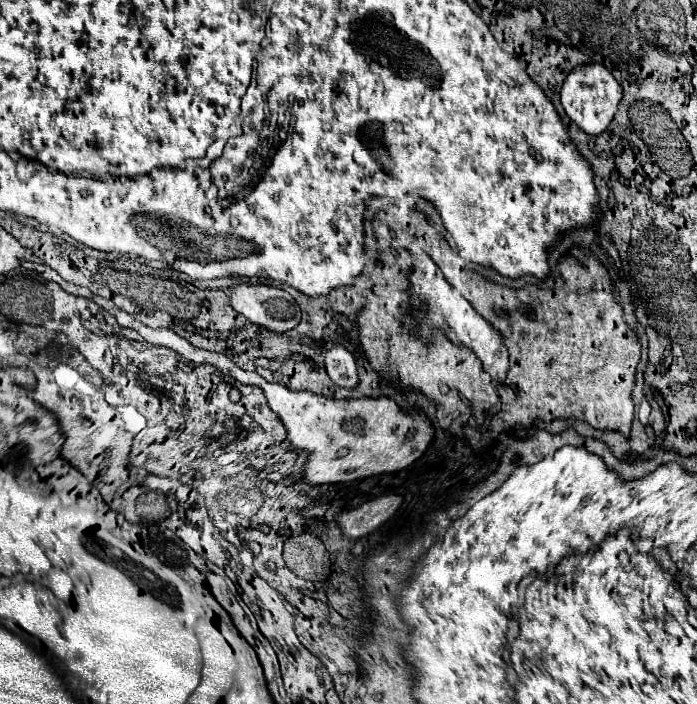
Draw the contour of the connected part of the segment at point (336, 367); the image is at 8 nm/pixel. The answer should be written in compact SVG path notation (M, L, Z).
M335 345L333 349L329 349L329 353L325 355L325 369L335 385L351 389L357 385L355 359L343 345Z

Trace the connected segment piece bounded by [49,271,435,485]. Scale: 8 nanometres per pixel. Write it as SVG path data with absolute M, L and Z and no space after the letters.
M49 271L49 279L57 281L67 293L77 295L77 297L85 297L89 301L95 301L103 309L111 311L111 315L119 315L119 321L123 321L123 327L139 331L147 339L147 343L173 349L175 353L179 353L181 357L185 357L187 361L191 361L195 365L201 365L201 363L213 365L223 375L229 375L229 377L233 377L239 383L259 385L263 389L265 397L267 397L267 401L269 401L269 407L283 421L283 425L287 429L287 435L289 435L289 441L293 443L293 447L305 449L309 453L309 459L305 463L305 481L307 483L313 483L313 485L345 483L345 481L365 479L365 477L373 477L373 475L381 475L381 473L401 471L401 469L409 467L415 459L419 459L427 451L429 443L435 437L433 423L419 409L403 411L389 397L379 397L379 399L369 399L369 397L361 397L361 399L329 399L329 397L323 397L323 395L317 395L317 393L309 393L309 391L291 391L291 389L287 389L287 387L283 387L279 383L265 381L255 371L241 369L239 365L235 365L223 353L213 353L213 351L207 351L207 349L193 347L187 339L179 337L175 331L151 329L151 327L139 323L129 313L121 311L113 301L103 299L99 295L93 295L87 287L73 285L73 283L61 279L59 273Z

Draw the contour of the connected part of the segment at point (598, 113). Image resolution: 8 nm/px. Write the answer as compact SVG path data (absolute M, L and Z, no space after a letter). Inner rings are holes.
M579 65L575 71L571 71L561 87L561 105L569 119L577 123L585 133L589 135L599 135L603 133L613 115L617 113L617 105L623 97L621 85L613 79L611 71L605 69L603 65Z

